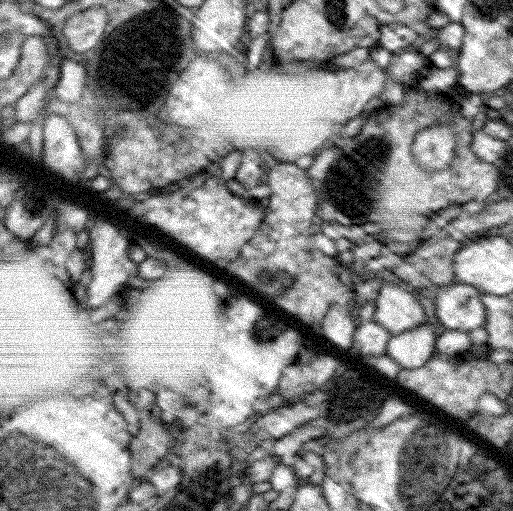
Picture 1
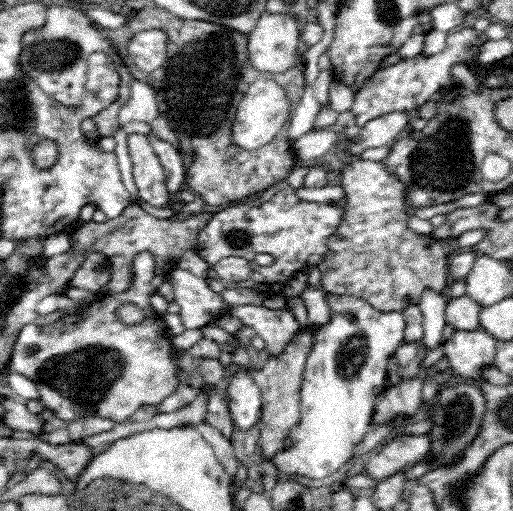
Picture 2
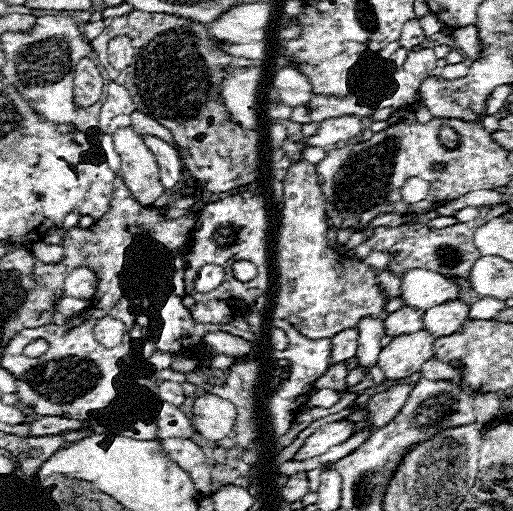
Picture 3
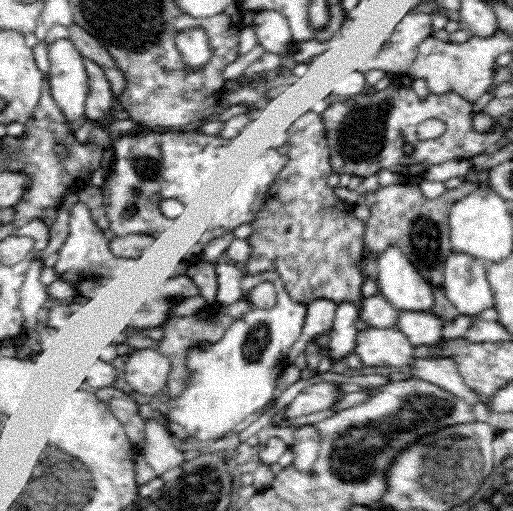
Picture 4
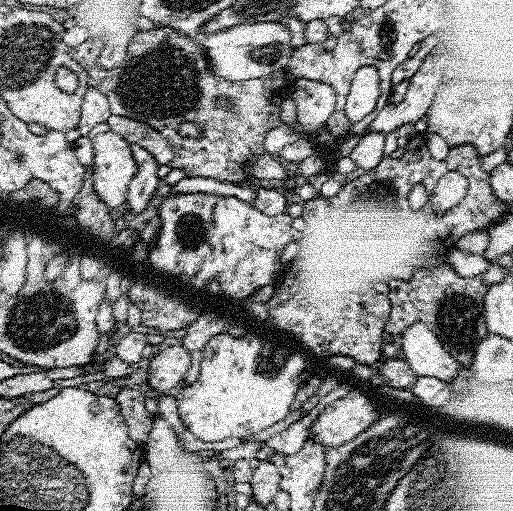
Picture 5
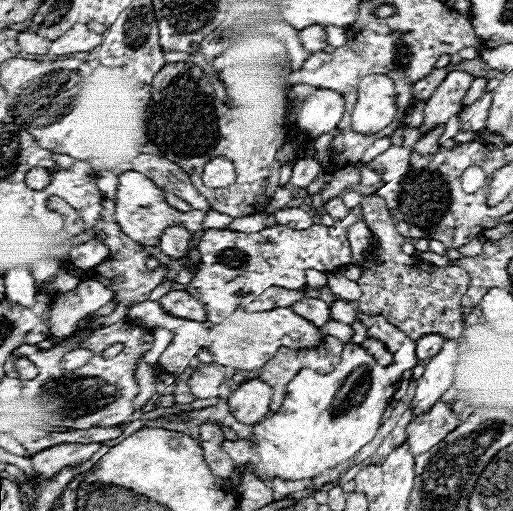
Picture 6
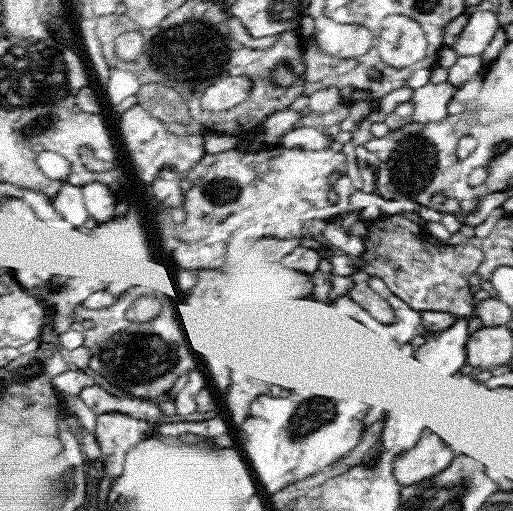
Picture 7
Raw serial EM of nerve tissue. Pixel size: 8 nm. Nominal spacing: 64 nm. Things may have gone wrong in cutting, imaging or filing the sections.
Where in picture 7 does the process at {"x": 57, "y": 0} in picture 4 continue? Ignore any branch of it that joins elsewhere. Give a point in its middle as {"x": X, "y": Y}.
{"x": 123, "y": 84}

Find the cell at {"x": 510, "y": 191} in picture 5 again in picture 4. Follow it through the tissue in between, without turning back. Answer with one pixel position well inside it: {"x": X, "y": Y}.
{"x": 483, "y": 124}

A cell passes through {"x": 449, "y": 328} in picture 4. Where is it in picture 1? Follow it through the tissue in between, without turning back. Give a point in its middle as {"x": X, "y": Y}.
{"x": 450, "y": 342}

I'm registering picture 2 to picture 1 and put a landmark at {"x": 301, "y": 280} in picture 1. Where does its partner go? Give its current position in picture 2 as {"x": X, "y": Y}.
{"x": 394, "y": 263}

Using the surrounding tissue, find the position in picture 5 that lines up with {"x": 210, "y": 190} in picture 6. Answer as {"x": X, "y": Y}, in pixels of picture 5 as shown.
{"x": 181, "y": 143}

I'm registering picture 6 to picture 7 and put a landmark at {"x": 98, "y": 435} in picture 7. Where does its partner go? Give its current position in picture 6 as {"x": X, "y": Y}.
{"x": 40, "y": 472}

